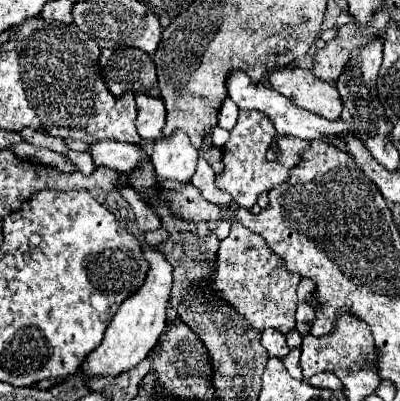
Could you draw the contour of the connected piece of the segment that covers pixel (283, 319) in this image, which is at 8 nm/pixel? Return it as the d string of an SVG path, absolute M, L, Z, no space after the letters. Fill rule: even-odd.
M233 224L231 234L221 240L211 290L241 312L255 330L263 332L265 328L277 328L287 334L295 328L295 292L299 282L299 274L287 272L283 260L269 250L267 242L255 232L249 232L245 226Z

